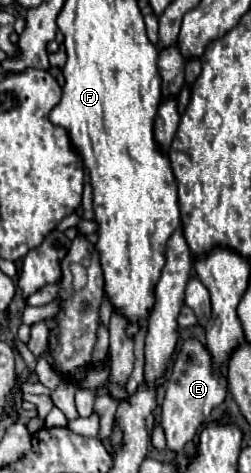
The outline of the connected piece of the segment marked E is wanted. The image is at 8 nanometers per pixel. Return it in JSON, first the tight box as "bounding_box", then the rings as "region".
{"bounding_box":[161,340,227,452],"region":[[[185,340],[177,350],[173,370],[167,378],[167,394],[161,412],[161,426],[165,430],[167,450],[181,452],[185,444],[199,434],[203,422],[209,418],[213,408],[217,408],[227,398],[227,394],[227,380],[213,372],[211,356],[205,346],[201,346],[201,342],[197,340]]]}

